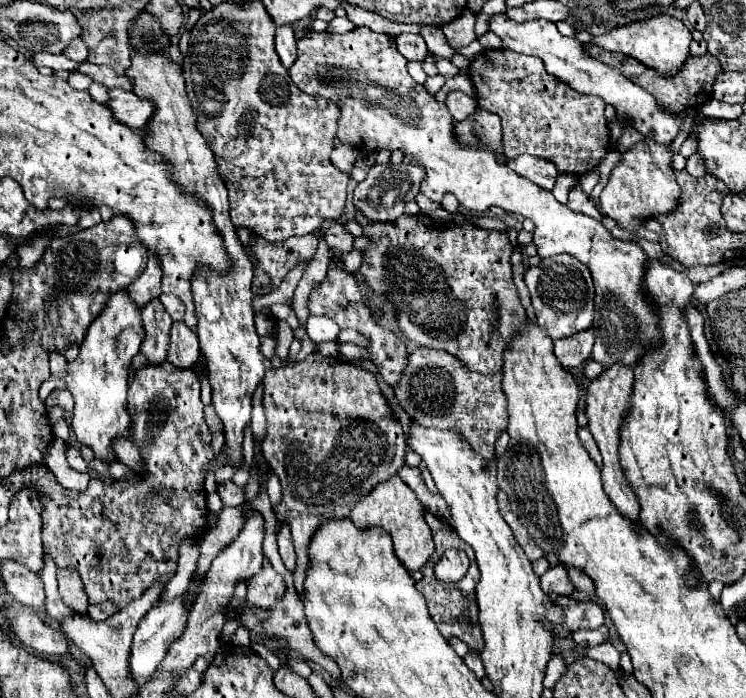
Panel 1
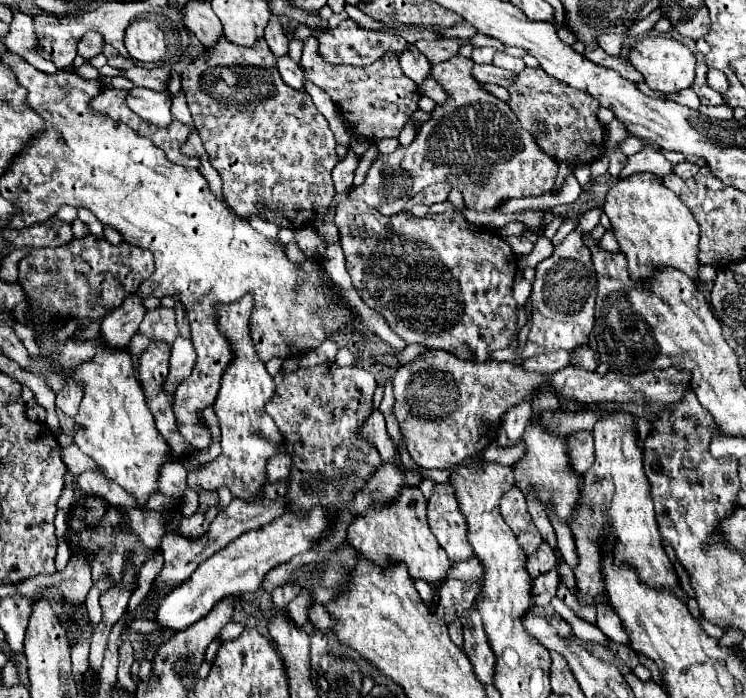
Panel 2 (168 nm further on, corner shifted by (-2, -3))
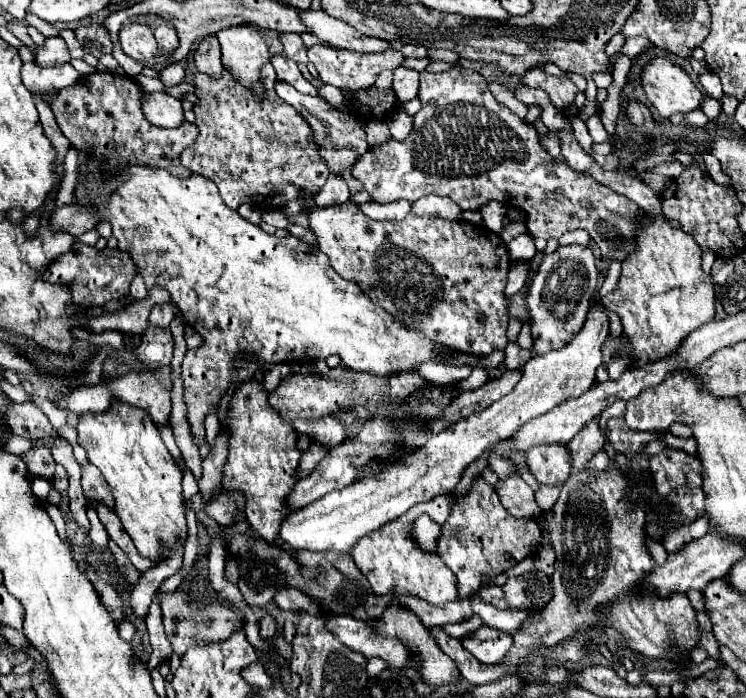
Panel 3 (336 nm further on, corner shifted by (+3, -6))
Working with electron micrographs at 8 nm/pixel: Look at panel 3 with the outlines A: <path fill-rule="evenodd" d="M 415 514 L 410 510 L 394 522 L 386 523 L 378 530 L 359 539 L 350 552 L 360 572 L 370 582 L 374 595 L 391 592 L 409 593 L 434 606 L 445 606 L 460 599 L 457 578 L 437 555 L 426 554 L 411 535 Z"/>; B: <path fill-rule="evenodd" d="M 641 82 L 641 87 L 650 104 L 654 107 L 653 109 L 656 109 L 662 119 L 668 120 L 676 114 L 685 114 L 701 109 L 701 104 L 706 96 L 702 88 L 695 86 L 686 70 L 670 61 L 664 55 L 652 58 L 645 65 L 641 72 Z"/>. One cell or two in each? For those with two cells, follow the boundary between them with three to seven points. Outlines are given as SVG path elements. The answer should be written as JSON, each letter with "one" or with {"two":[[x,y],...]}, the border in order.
{"A":"one","B":"one"}

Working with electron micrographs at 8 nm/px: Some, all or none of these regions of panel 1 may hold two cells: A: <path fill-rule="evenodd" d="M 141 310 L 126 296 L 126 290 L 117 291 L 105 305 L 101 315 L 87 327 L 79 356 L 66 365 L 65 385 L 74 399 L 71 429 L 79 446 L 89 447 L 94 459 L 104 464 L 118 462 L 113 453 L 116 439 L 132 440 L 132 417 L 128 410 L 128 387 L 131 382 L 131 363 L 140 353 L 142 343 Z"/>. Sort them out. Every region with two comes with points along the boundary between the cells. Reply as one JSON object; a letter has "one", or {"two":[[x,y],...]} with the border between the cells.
{"A":"one"}

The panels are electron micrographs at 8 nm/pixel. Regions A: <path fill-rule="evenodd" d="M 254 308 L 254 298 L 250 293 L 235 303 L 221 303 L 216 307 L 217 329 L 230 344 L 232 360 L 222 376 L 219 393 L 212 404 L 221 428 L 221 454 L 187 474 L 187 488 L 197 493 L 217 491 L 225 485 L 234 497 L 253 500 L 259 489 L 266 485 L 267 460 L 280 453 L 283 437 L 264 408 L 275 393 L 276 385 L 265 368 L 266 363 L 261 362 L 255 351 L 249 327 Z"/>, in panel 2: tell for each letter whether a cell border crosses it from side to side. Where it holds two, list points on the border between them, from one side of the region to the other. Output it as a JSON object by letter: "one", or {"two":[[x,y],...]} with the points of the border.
{"A":"one"}

